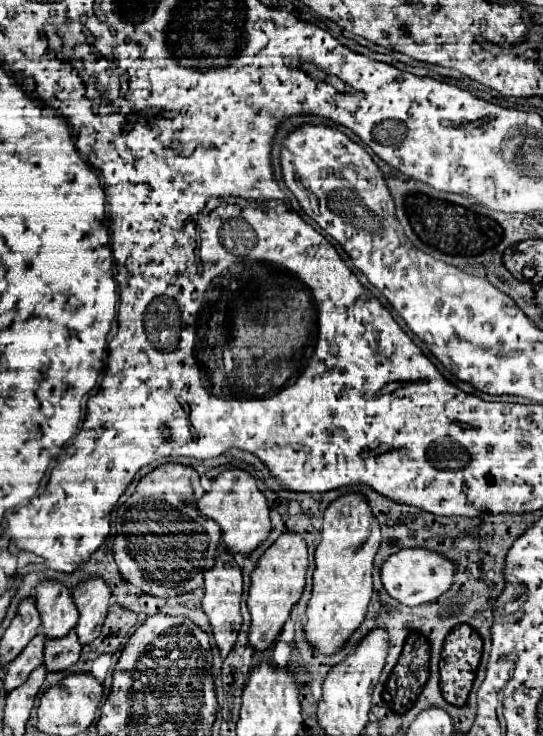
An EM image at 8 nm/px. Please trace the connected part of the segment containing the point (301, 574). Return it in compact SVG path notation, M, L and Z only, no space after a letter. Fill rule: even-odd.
M298 531L280 533L280 537L258 559L258 565L250 575L252 585L248 593L248 611L252 615L248 641L256 651L270 647L270 643L282 631L292 605L302 595L302 589L306 583L306 569L308 569L308 545Z

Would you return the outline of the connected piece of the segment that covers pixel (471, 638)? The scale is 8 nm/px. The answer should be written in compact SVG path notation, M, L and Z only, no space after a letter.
M462 623L448 633L440 659L440 689L448 703L458 707L466 703L480 657L482 637L476 629Z

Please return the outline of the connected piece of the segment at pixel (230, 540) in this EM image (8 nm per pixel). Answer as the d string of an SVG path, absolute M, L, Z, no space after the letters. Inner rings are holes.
M228 469L212 481L212 489L204 493L204 497L196 503L202 515L214 519L222 527L222 541L226 543L226 549L230 553L252 553L268 537L272 529L268 515L270 507L266 503L264 493L258 489L256 481L258 479L250 475L246 469Z

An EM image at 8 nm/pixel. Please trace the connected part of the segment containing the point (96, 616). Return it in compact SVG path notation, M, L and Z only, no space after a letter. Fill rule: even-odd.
M92 577L88 581L82 581L76 587L72 587L70 593L74 595L80 613L76 633L80 637L80 643L86 645L100 635L112 593L102 577Z

